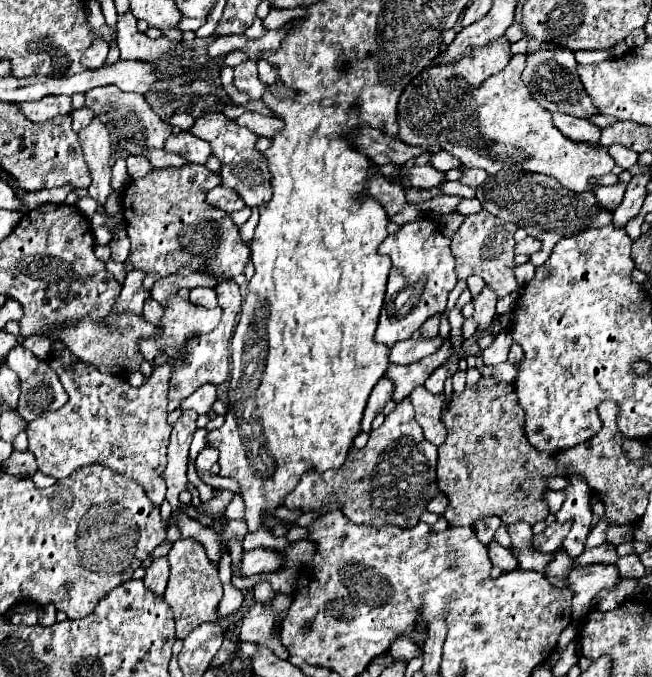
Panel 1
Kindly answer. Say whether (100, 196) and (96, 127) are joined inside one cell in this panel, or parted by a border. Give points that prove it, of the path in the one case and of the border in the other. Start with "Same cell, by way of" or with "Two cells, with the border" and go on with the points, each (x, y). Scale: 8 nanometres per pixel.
Same cell, by way of (98, 162)

